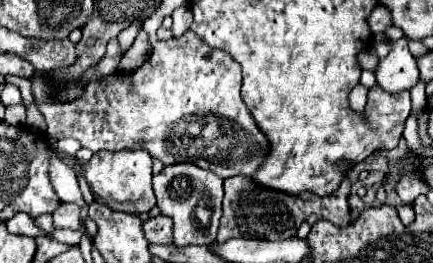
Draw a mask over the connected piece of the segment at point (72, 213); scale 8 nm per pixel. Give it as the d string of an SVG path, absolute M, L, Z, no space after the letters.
M62 203L52 215L54 215L54 227L78 229L80 225L80 207L72 203Z

